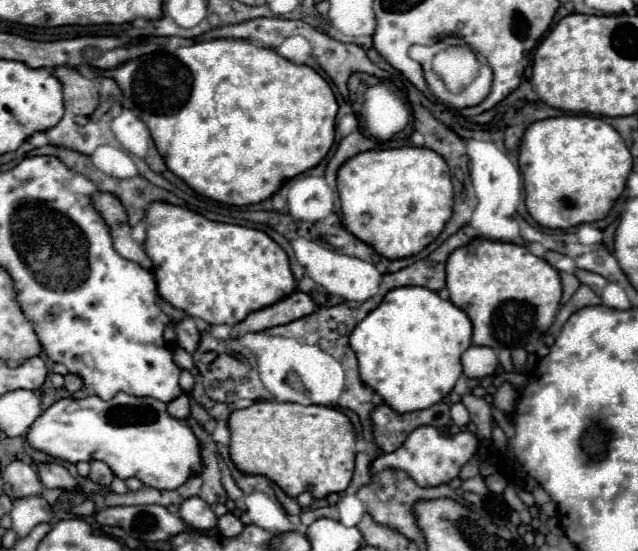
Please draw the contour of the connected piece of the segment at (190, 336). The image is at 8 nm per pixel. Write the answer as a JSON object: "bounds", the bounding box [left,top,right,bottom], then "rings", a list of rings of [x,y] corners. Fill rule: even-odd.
{"bounds":[175,316,201,354],"rings":[[[191,316],[183,318],[183,320],[177,324],[175,332],[177,332],[177,344],[179,344],[181,348],[185,348],[189,354],[193,354],[193,352],[197,350],[197,346],[199,346],[199,340],[201,340],[201,332],[197,330],[195,320],[193,320]]]}

